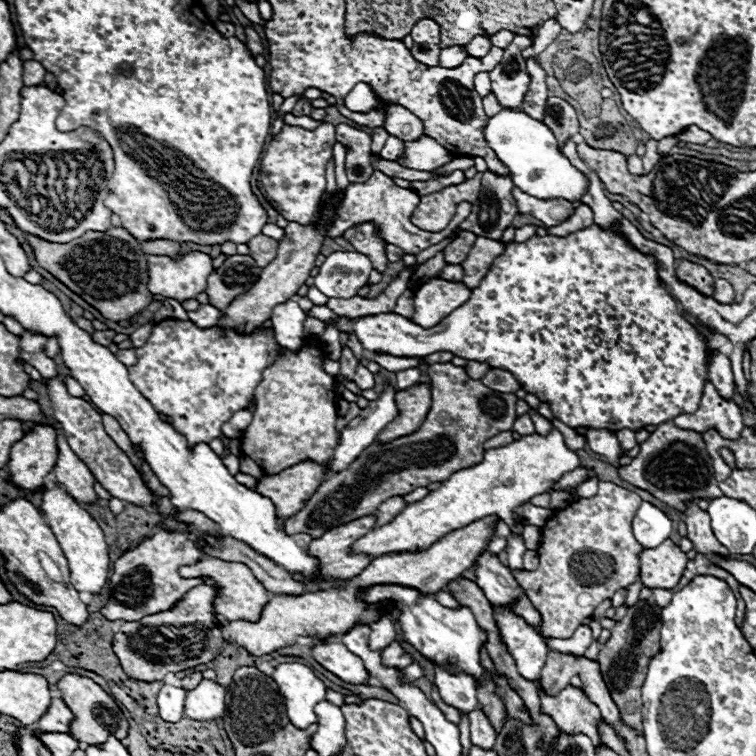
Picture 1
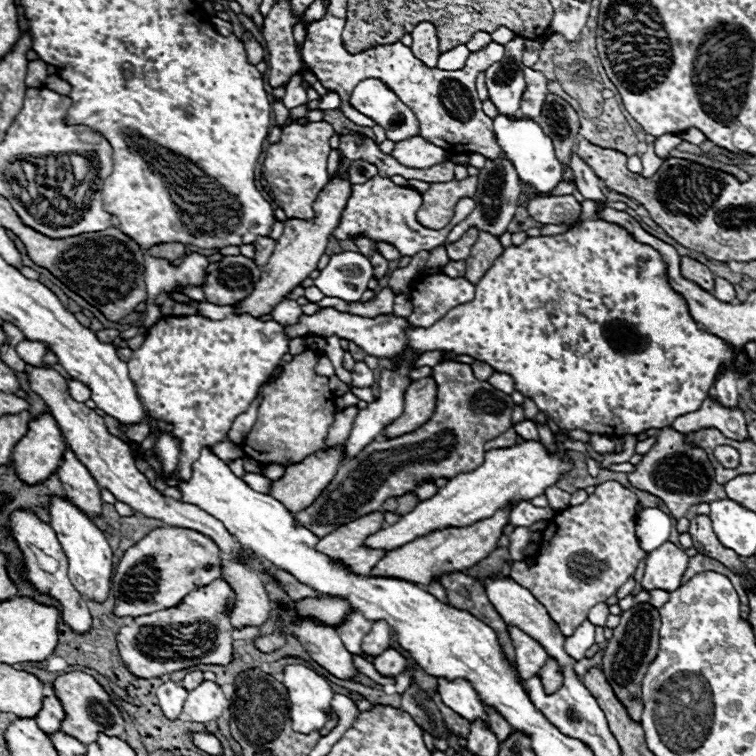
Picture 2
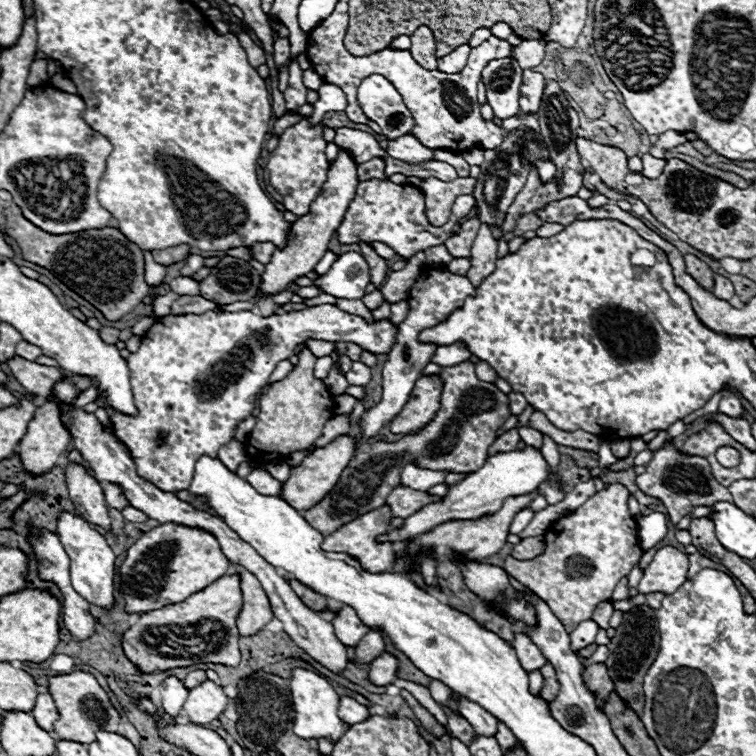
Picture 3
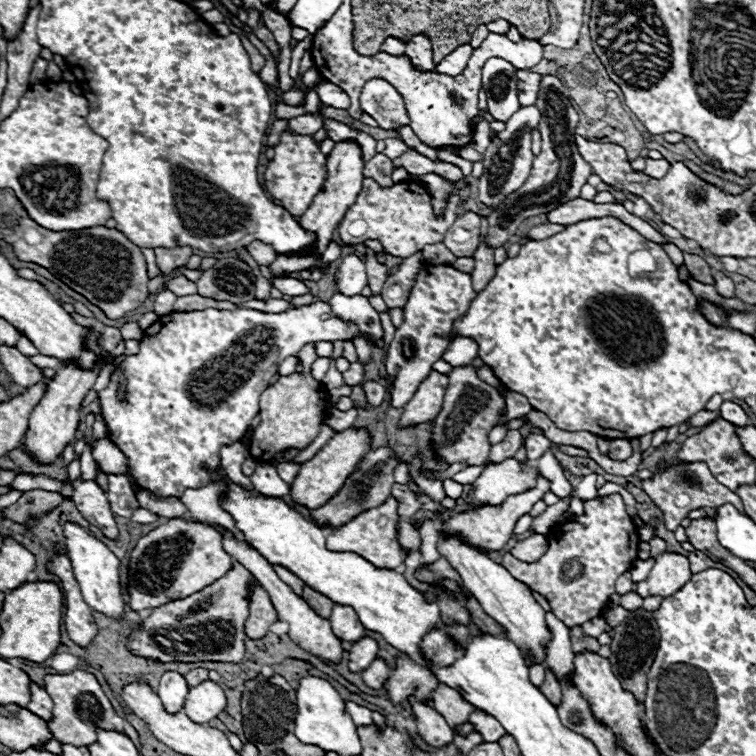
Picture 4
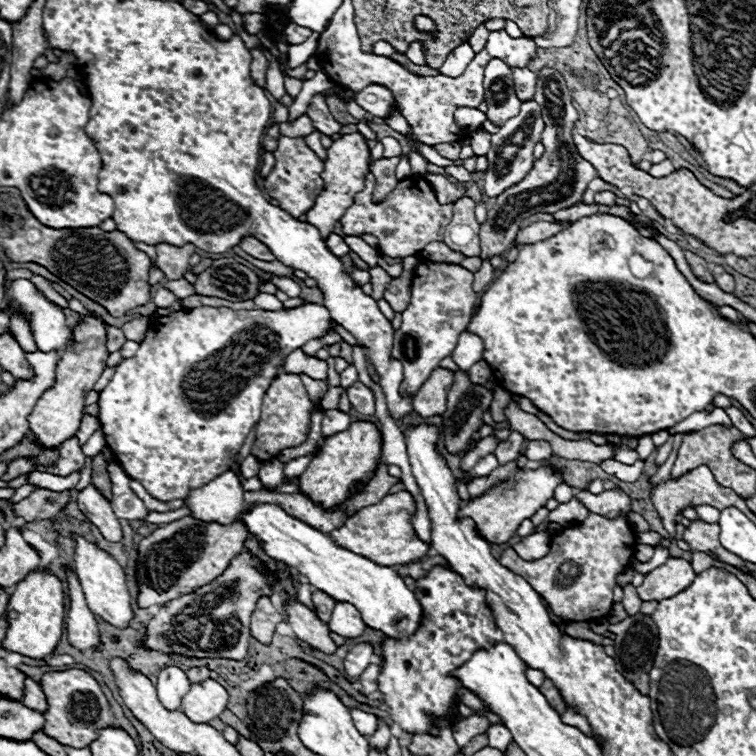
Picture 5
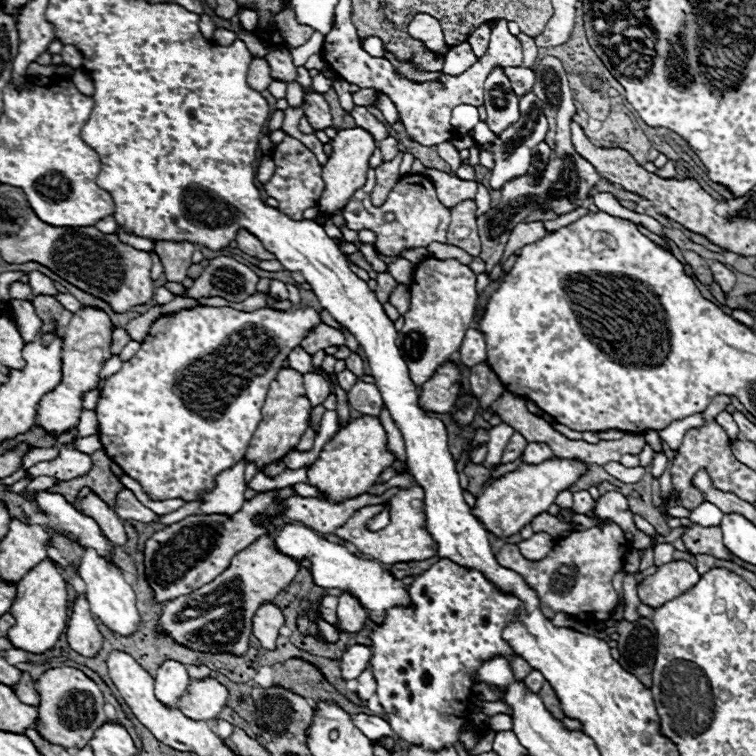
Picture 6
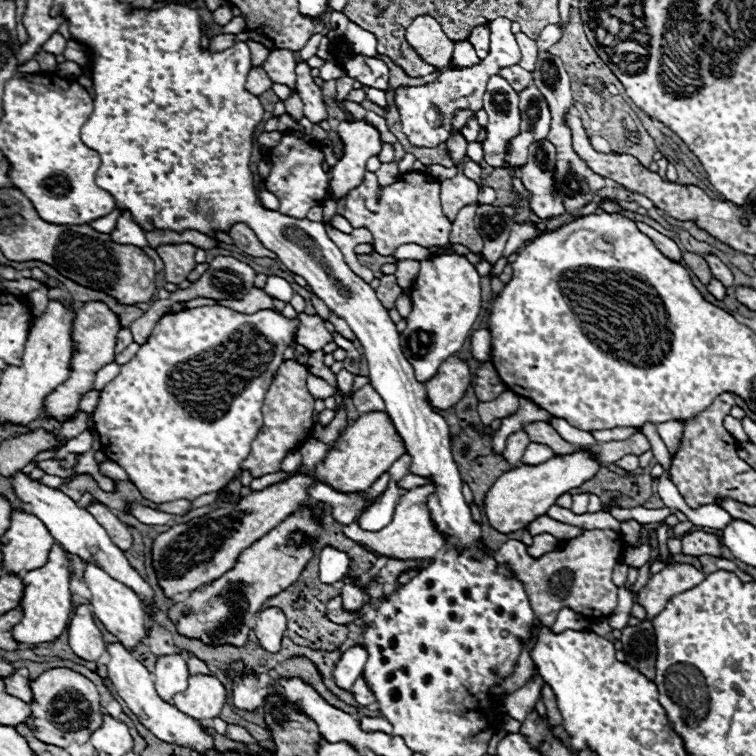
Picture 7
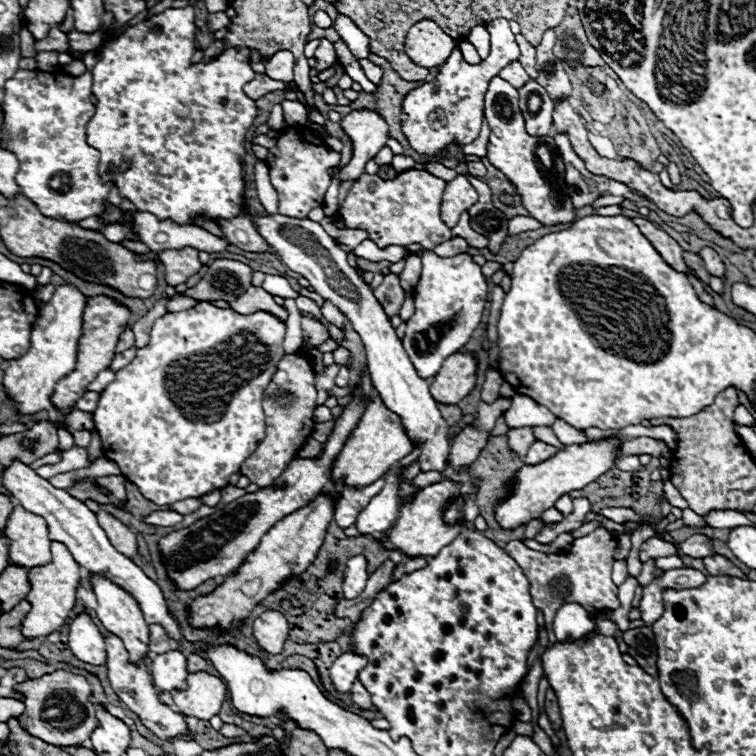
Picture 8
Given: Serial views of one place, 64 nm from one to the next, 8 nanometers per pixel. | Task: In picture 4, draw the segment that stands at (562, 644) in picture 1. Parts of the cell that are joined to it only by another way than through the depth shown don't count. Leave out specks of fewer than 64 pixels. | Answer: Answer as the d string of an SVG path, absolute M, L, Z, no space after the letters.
M594 618L590 622L584 622L582 624L582 630L584 630L584 634L598 638L602 632L608 632L608 624L602 618Z

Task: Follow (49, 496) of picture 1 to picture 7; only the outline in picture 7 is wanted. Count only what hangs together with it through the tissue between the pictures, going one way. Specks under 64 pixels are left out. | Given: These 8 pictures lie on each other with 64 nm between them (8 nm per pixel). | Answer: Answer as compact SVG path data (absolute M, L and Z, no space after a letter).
M86 564L84 568L84 580L92 592L92 614L106 626L108 632L112 632L128 650L138 646L146 638L146 626L144 626L144 610L138 600L138 596L124 586L122 582L114 580L110 574L106 574L102 568L94 564Z

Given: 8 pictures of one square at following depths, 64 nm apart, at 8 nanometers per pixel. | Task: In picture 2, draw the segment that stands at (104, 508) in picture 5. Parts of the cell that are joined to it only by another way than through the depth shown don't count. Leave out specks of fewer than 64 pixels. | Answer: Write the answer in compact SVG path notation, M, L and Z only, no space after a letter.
M64 452L62 464L56 470L70 502L78 506L86 516L96 518L102 512L102 496L96 480L88 472L88 468L70 452Z

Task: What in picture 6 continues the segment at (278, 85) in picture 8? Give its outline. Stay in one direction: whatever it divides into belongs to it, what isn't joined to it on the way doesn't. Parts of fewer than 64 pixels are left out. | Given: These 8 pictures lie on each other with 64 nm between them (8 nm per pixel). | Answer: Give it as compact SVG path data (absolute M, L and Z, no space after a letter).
M254 58L254 62L250 64L250 70L248 70L248 86L258 92L264 92L270 86L270 82L272 82L272 78L270 78L270 68L266 66L266 60Z

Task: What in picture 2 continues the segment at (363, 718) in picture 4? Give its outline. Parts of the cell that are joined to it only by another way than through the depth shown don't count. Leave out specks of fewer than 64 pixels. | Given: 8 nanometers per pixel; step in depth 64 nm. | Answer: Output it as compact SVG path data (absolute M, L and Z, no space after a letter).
M336 694L334 696L334 702L332 702L332 708L338 710L338 716L340 716L340 724L336 726L336 732L338 734L344 734L344 730L358 718L360 710L356 706L356 702L344 694Z

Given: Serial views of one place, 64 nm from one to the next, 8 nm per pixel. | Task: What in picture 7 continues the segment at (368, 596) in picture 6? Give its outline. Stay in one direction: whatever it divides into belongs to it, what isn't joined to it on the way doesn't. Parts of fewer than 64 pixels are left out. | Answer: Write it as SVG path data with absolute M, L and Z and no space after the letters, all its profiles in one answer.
M324 548L320 552L320 580L332 584L340 578L346 578L350 564L352 564L352 560L344 552Z

